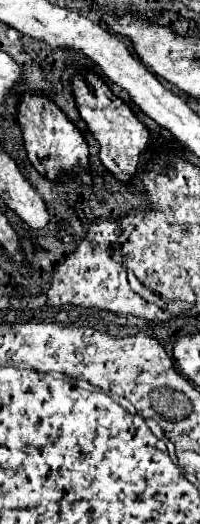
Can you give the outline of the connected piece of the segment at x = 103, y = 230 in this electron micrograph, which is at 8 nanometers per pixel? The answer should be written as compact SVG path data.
M103 220L87 228L87 242L95 242L95 246L111 246L111 242L115 242L117 232L117 220Z

